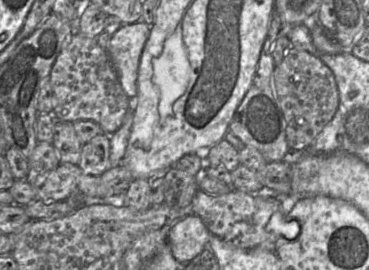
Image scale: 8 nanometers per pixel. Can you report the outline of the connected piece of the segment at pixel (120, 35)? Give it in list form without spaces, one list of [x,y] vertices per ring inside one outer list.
[[[144,21],[123,24],[110,38],[107,52],[117,72],[120,84],[130,99],[137,95],[137,77],[141,54],[150,35],[150,26]]]

